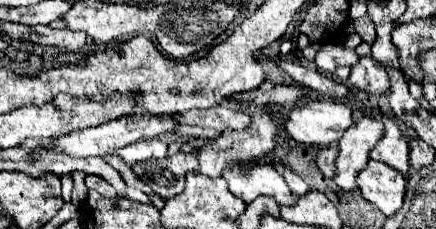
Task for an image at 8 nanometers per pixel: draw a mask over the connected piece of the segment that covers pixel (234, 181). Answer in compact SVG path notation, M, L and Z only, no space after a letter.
M258 163L256 167L248 167L246 173L228 167L228 171L224 171L224 179L228 189L244 203L252 203L260 195L272 195L280 207L296 203L296 195L290 193L284 177L278 175L270 165Z

